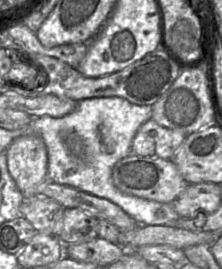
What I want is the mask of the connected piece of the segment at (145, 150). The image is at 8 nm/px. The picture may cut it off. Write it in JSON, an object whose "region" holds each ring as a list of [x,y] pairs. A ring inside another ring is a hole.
{"region":[[[150,119],[140,126],[132,140],[132,154],[172,159],[186,134],[168,129]]]}

